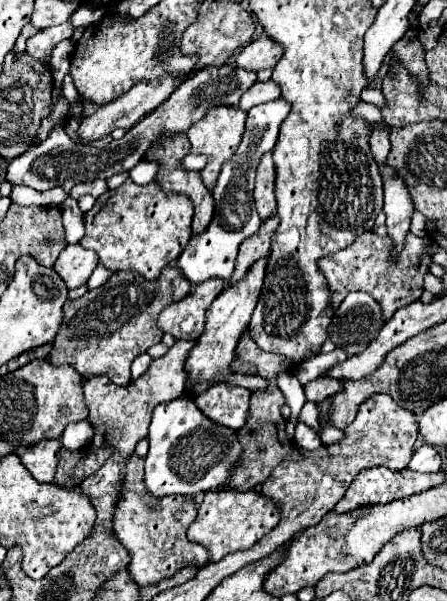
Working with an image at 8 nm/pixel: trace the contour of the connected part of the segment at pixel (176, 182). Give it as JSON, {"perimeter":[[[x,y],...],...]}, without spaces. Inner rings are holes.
{"perimeter":[[[181,131],[181,133],[163,133],[159,137],[159,141],[155,141],[151,145],[151,149],[145,153],[143,159],[147,161],[157,161],[159,163],[159,171],[157,171],[157,183],[161,185],[163,191],[175,191],[175,193],[185,193],[193,205],[195,205],[195,215],[193,215],[193,233],[201,233],[209,223],[211,223],[211,215],[213,215],[213,197],[211,197],[211,191],[203,185],[201,181],[201,175],[197,171],[187,171],[187,169],[181,169],[181,161],[183,157],[189,153],[189,139],[187,135]]]}

